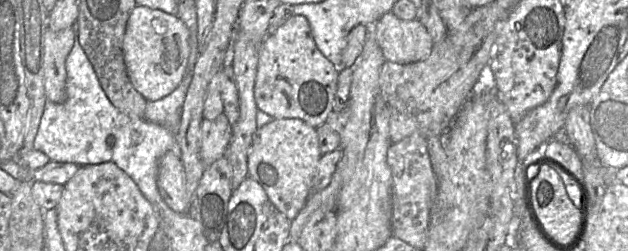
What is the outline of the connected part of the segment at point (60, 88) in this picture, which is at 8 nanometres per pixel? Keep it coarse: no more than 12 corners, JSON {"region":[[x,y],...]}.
{"region":[[72,27],[45,33],[44,90],[66,100]]}

